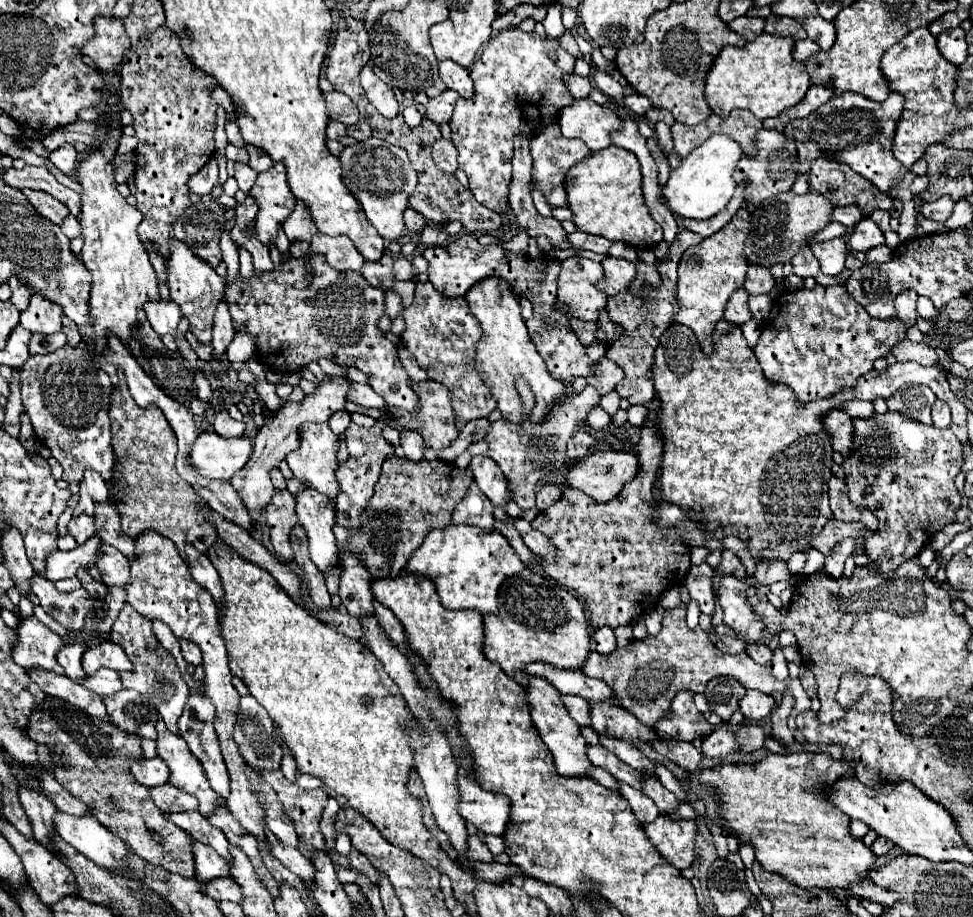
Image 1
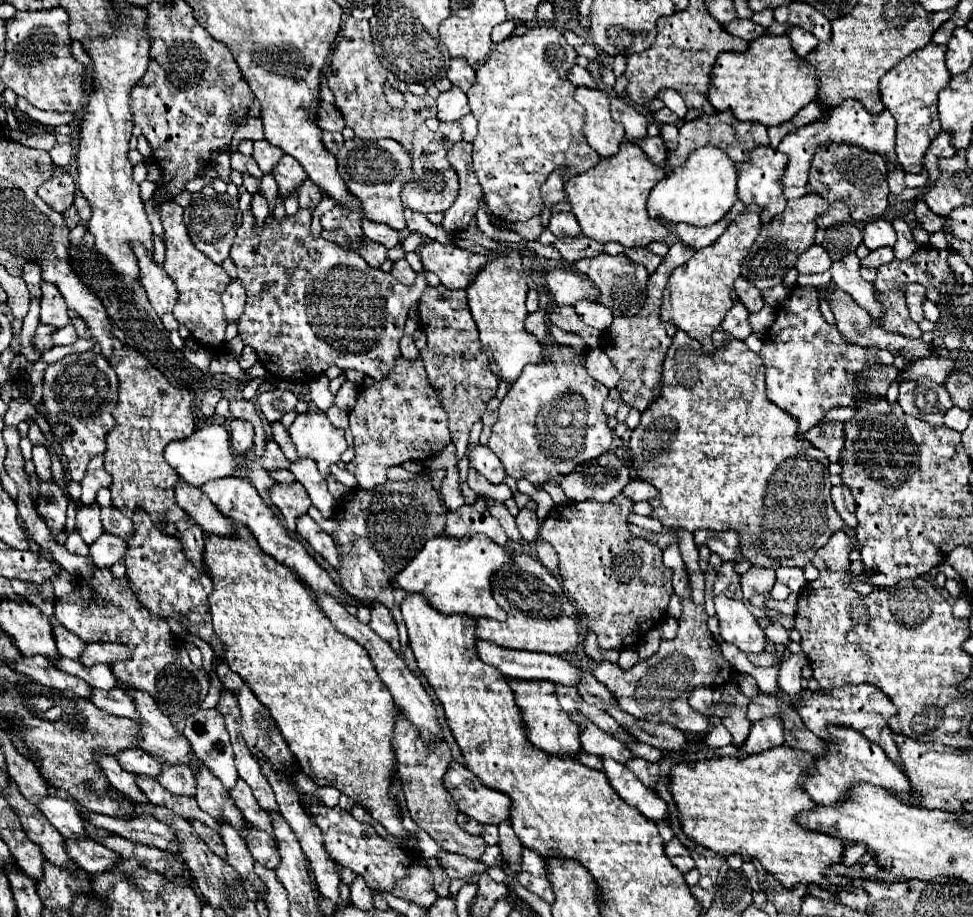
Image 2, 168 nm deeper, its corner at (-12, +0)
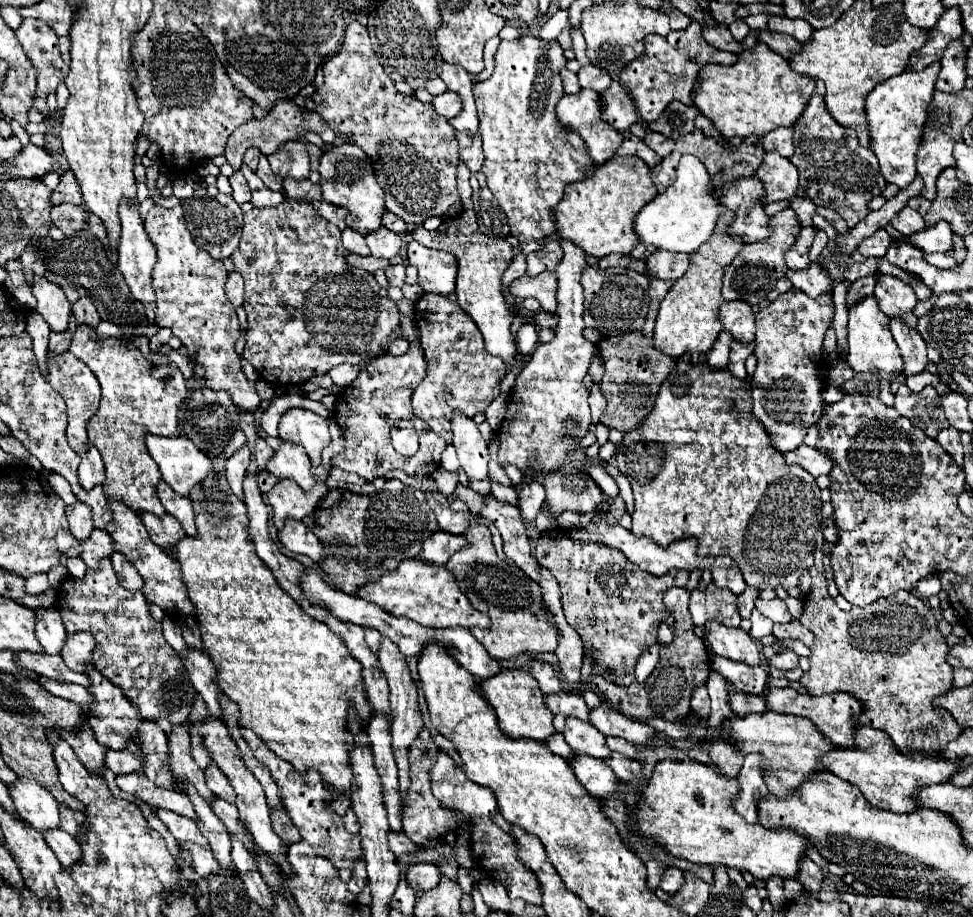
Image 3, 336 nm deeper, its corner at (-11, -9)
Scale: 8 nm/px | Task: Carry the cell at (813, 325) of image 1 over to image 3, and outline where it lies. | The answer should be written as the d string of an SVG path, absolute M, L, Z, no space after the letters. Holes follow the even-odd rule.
M788 290L786 294L780 294L768 308L760 310L756 314L756 350L754 356L758 358L756 372L752 374L752 400L754 408L752 414L764 422L768 434L772 434L772 444L782 454L798 448L804 442L806 430L814 426L822 418L822 410L826 408L826 402L822 400L824 390L828 388L826 382L826 364L822 358L822 340L824 332L832 324L834 308L830 298L808 298L802 290Z

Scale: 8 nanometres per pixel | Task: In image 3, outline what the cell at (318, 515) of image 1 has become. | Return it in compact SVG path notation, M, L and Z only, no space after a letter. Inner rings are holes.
M284 442L280 450L276 450L266 470L278 476L280 480L282 478L294 480L304 492L310 492L314 484L320 484L326 480L324 476L318 476L318 472L312 468L312 464L308 462L308 454L304 454L300 446L294 446L290 442Z

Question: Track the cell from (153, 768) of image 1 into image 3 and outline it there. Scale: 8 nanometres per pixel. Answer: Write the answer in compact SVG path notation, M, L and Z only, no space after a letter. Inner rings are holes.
M130 744L126 750L122 752L114 752L114 750L106 750L104 762L106 766L118 776L118 774L132 774L132 772L144 772L144 754L140 754L138 750L132 750L134 744Z

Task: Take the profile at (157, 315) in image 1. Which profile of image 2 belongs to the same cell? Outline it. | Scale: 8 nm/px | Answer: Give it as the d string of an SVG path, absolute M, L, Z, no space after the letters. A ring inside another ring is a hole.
M133 243L133 253L139 261L139 281L145 287L153 309L157 311L159 317L163 313L171 313L173 311L173 301L177 301L173 281L169 279L165 269L161 269L157 265L157 261L143 247L143 243Z

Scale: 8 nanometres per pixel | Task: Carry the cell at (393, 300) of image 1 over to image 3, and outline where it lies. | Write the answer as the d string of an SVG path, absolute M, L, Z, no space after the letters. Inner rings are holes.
M400 264L400 266L388 266L384 272L386 272L386 278L388 278L390 286L398 286L398 288L404 286L404 278L406 278L404 264Z

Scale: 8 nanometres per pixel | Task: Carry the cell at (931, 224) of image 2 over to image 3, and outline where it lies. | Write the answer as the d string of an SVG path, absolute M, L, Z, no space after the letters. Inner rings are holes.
M904 208L896 218L892 218L892 226L902 232L904 236L908 234L916 234L920 230L926 230L926 224L924 224L924 218L920 212L912 210L912 208Z

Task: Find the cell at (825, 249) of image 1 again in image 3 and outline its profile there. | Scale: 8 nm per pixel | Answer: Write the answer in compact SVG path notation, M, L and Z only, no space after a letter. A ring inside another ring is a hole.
M874 296L862 298L860 302L856 302L856 306L850 306L850 318L848 318L848 364L856 370L856 372L868 372L868 370L876 370L880 376L880 400L886 406L894 406L894 396L890 392L890 382L888 382L888 374L890 372L902 372L902 358L900 358L900 350L890 334L890 318L880 312L878 302Z

